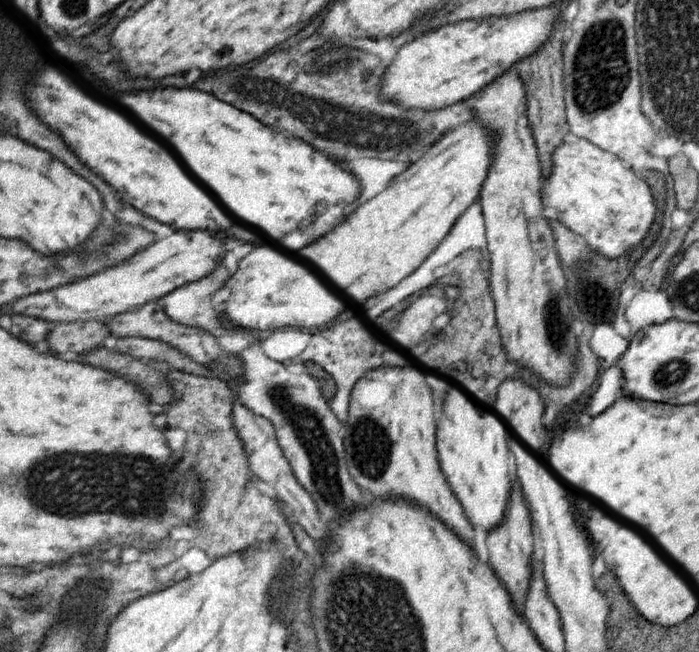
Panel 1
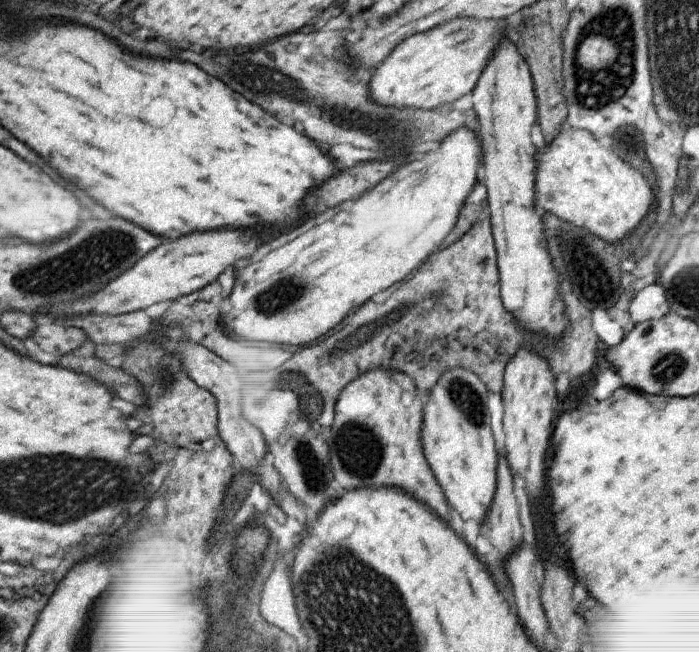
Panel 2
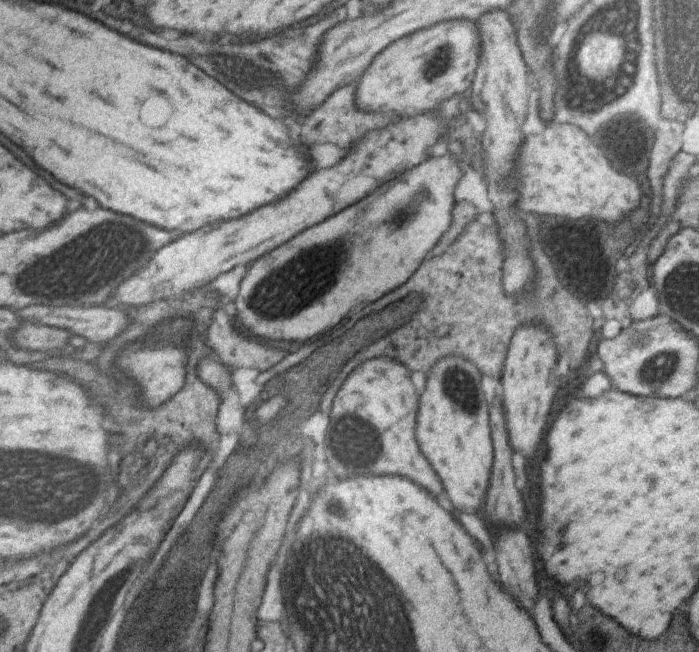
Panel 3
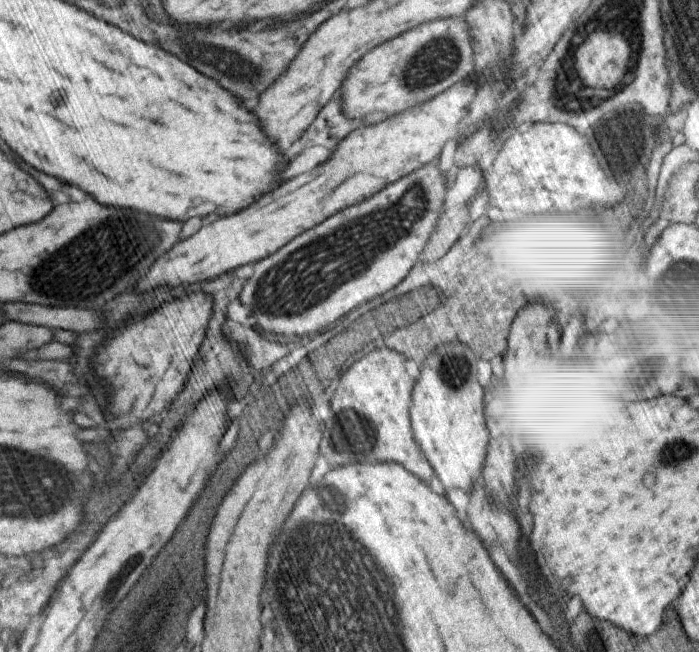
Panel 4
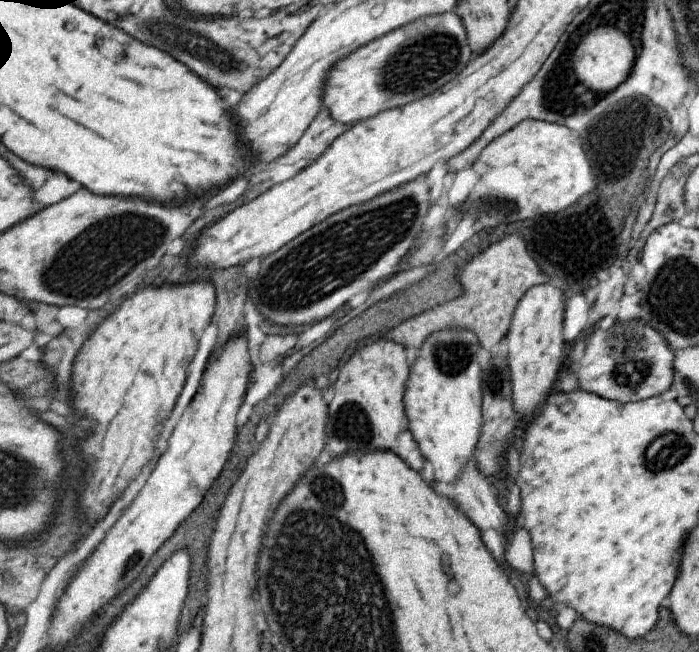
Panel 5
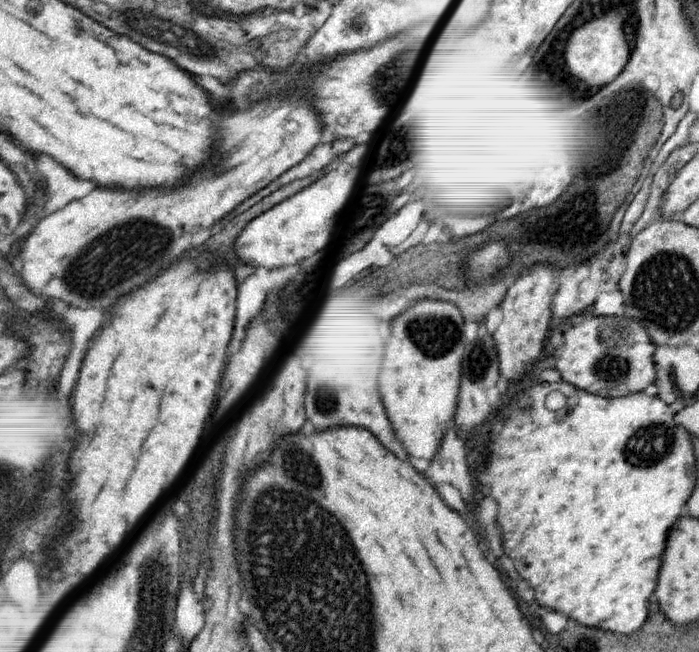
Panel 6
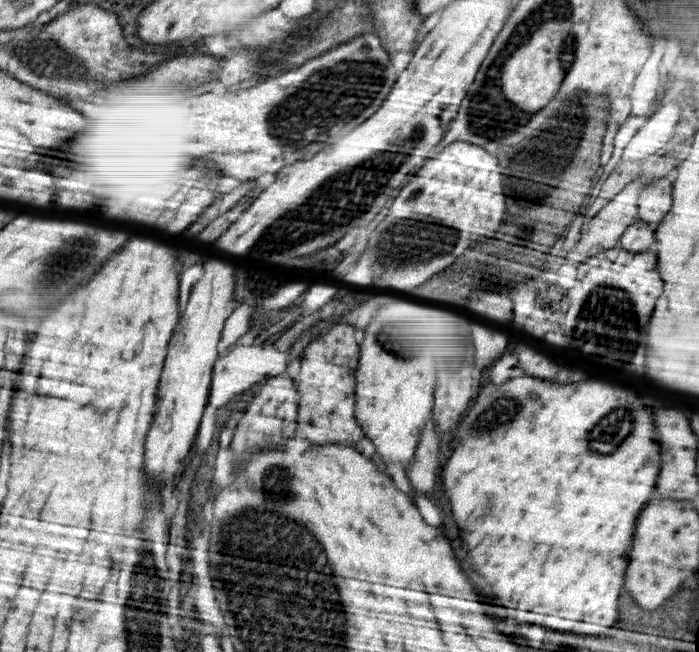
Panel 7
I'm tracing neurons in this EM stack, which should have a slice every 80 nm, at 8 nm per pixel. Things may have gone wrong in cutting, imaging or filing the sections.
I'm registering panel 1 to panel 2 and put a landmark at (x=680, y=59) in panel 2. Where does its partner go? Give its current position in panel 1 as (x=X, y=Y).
(x=675, y=65)

